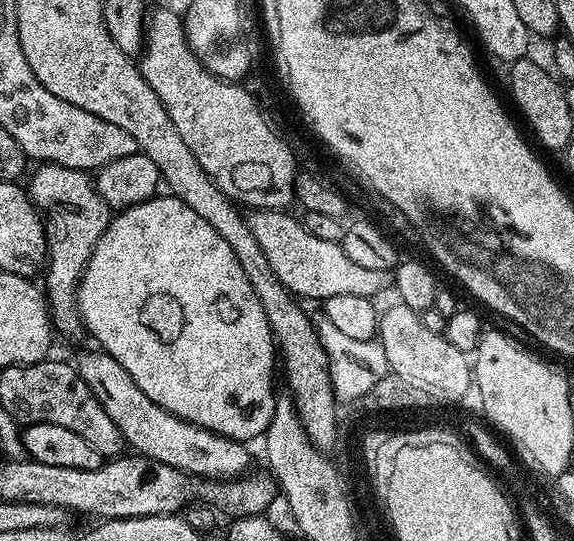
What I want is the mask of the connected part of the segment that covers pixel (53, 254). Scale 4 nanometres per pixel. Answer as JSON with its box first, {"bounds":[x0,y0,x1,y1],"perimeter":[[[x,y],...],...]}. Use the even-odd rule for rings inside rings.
{"bounds":[28,163,112,335],"perimeter":[[[44,163],[35,166],[34,176],[28,182],[28,194],[35,210],[42,219],[42,226],[46,230],[46,265],[44,276],[44,294],[48,304],[50,317],[55,328],[58,327],[66,335],[74,335],[80,331],[78,318],[78,282],[82,279],[84,269],[100,241],[100,237],[106,232],[112,212],[100,197],[100,193],[94,188],[93,178],[85,171],[68,169],[55,163]]]}

